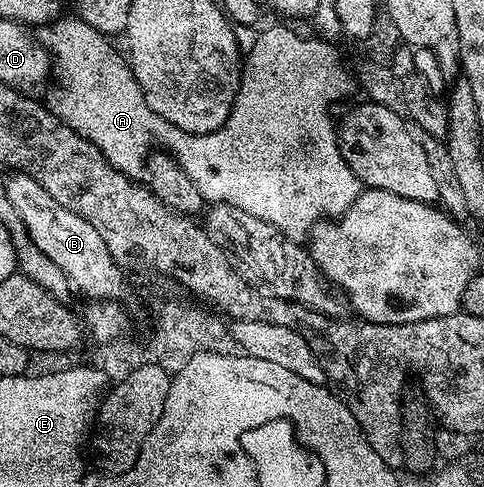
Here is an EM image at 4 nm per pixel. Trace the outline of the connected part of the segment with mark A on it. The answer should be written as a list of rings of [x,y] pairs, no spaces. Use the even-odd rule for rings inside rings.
[[[58,18],[53,22],[39,27],[36,32],[36,39],[43,49],[52,57],[52,72],[58,75],[58,84],[62,87],[62,93],[55,98],[52,103],[52,111],[55,116],[59,116],[62,121],[67,124],[72,130],[76,130],[76,134],[80,134],[88,142],[92,142],[99,150],[100,154],[104,154],[106,161],[112,165],[116,170],[120,170],[126,176],[131,178],[138,178],[143,175],[146,167],[148,157],[151,155],[152,149],[157,146],[159,149],[165,150],[169,155],[174,157],[174,161],[184,170],[184,174],[188,174],[188,178],[192,178],[192,183],[196,186],[196,190],[200,190],[203,201],[206,202],[221,202],[224,204],[231,204],[240,210],[244,210],[248,214],[252,214],[256,218],[260,218],[264,222],[268,222],[272,226],[276,226],[276,230],[284,233],[289,240],[296,240],[299,242],[305,241],[309,237],[315,224],[323,218],[337,218],[343,216],[348,210],[348,206],[352,206],[352,202],[356,202],[360,185],[356,174],[352,174],[352,170],[348,166],[348,162],[344,162],[344,158],[340,154],[340,146],[338,145],[338,129],[336,127],[336,120],[330,117],[330,107],[333,106],[337,100],[342,100],[350,91],[356,88],[355,81],[350,81],[350,72],[342,65],[342,60],[338,57],[338,52],[333,48],[333,43],[327,42],[325,39],[317,38],[318,40],[309,40],[306,36],[301,36],[298,32],[293,32],[290,28],[266,28],[254,40],[254,45],[250,48],[250,53],[245,53],[244,63],[242,65],[242,80],[238,84],[238,93],[234,95],[234,109],[230,112],[228,119],[222,123],[222,126],[215,132],[208,134],[188,134],[184,130],[180,130],[176,126],[172,126],[172,122],[168,122],[164,118],[160,118],[160,114],[156,114],[152,110],[152,106],[148,106],[148,102],[142,93],[142,87],[138,85],[138,79],[134,77],[134,71],[130,69],[127,61],[124,59],[123,53],[110,45],[111,37],[103,32],[97,32],[92,26],[88,26],[83,20],[77,18]],[[290,128],[306,128],[306,134],[312,132],[314,128],[314,140],[312,136],[306,136],[304,142],[308,146],[304,149],[300,148],[302,144],[302,136],[298,138],[298,146],[295,149],[288,149],[288,136],[286,132],[290,132]],[[316,142],[316,146],[320,146],[316,150],[322,150],[324,154],[332,154],[328,156],[328,160],[322,162],[315,162],[313,157],[316,150],[312,148],[312,144]]]

